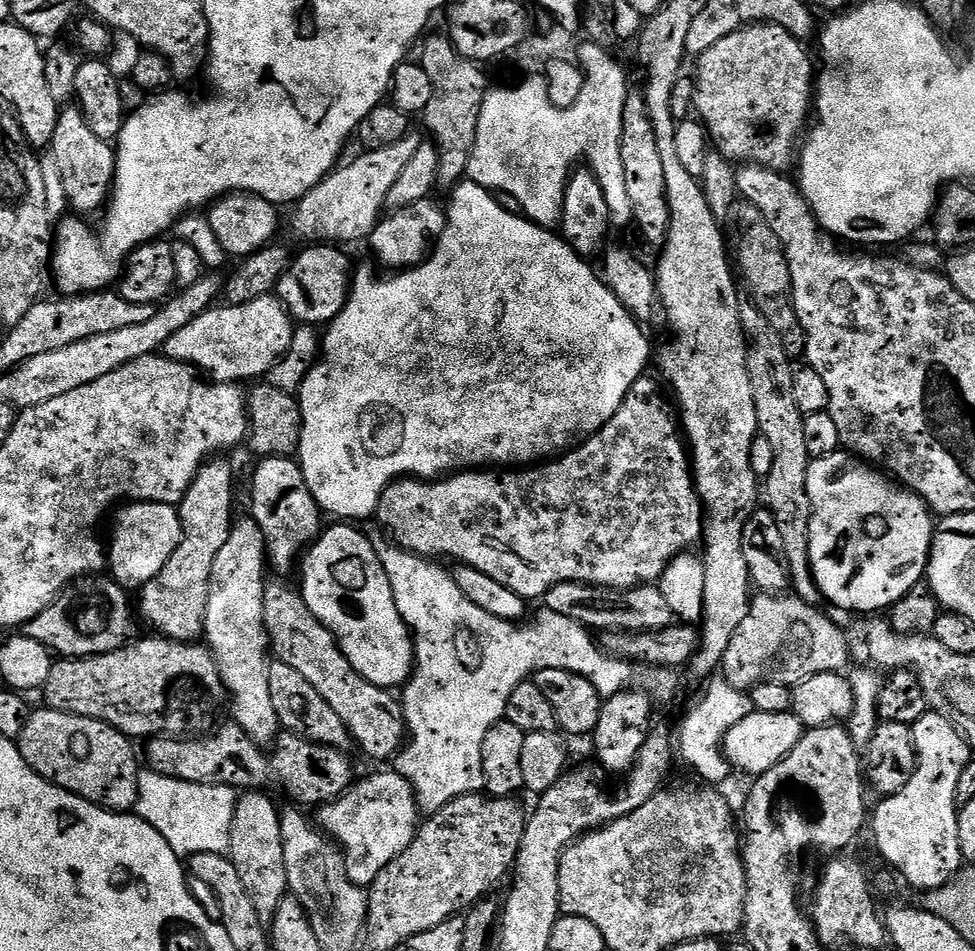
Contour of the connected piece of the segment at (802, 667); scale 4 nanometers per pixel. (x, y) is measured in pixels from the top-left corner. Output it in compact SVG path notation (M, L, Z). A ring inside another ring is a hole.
M756 594L751 599L752 605L742 621L742 626L730 638L730 646L724 655L722 665L723 679L728 684L741 690L751 690L766 682L778 682L795 686L814 674L827 672L843 673L850 661L850 636L844 632L815 604L808 604L795 594Z

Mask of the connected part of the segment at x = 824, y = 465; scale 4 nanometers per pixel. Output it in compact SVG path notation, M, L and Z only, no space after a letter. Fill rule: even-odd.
M841 450L829 456L815 457L809 463L808 477L806 478L808 493L812 499L812 517L810 518L810 566L816 579L816 585L820 588L820 595L825 601L829 600L836 608L845 608L848 612L860 612L856 614L880 614L892 606L916 583L925 579L928 570L928 558L932 554L932 538L934 535L934 516L922 497L915 492L908 491L899 483L893 482L883 471L869 466L865 461Z

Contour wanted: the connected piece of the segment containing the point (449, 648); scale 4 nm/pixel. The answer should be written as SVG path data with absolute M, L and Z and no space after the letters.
M383 531L371 533L370 539L380 553L380 561L390 578L400 616L408 624L416 646L416 666L402 688L404 720L408 723L407 735L410 739L396 753L394 771L410 782L421 813L437 812L450 801L479 793L484 788L482 742L486 734L490 734L492 727L504 719L504 711L510 702L510 694L514 694L514 686L524 680L535 677L542 670L553 668L582 674L593 683L600 696L605 698L633 687L633 665L615 654L606 654L601 641L595 640L593 633L574 618L566 618L566 614L541 607L540 613L531 617L532 624L504 620L470 602L470 598L466 598L466 594L458 590L451 571L443 572L436 565L439 563L386 542Z

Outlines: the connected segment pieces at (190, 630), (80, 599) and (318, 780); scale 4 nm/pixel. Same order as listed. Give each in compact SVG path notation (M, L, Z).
M209 459L201 468L196 481L192 483L188 493L178 505L180 524L184 527L184 537L178 542L174 554L170 554L170 562L150 582L138 592L138 612L153 629L166 640L183 640L196 642L203 637L206 622L206 602L210 598L210 570L214 570L214 558L218 558L218 550L226 546L226 538L230 538L234 515L232 507L236 504L236 480L232 477L232 464L228 460Z
M107 575L81 576L79 580L73 580L50 607L42 610L38 618L24 625L23 635L42 642L53 653L64 658L113 652L137 635L138 616L134 611L133 597L131 600L127 595L131 596L124 585L117 584Z
M223 724L215 734L204 734L199 738L158 736L149 739L147 767L163 776L186 782L221 784L237 790L260 790L268 786L264 784L281 784L300 806L331 804L354 783L352 764L341 749L315 744L293 732L281 731L274 741L273 752L267 756L264 753L267 751L256 744L239 724Z

